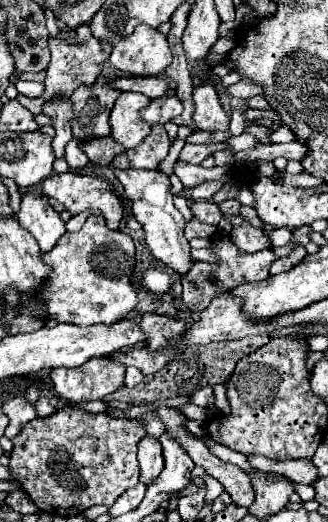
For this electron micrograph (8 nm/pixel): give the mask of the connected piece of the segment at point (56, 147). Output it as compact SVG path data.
M54 100L44 104L42 114L46 114L52 120L52 128L56 130L52 138L52 150L56 158L64 158L64 146L68 140L72 140L72 130L70 130L70 120L72 120L72 104L70 100Z

